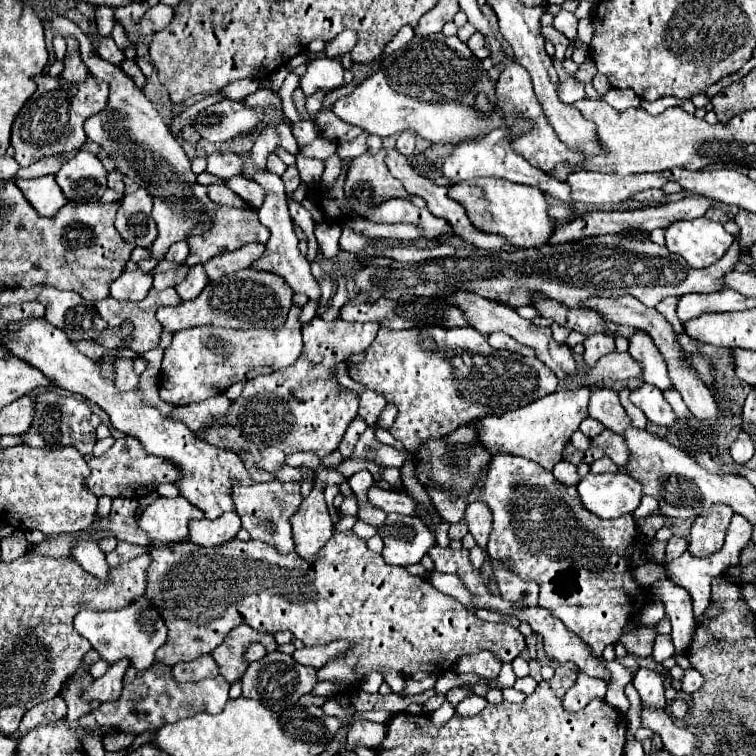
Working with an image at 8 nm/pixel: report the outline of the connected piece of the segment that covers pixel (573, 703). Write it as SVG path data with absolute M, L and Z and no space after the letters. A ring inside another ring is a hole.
M579 672L577 682L569 688L563 698L562 704L565 710L581 710L587 706L587 702L595 700L595 698L603 698L607 692L607 684L603 684L601 680L595 680L591 676L585 676L583 672Z

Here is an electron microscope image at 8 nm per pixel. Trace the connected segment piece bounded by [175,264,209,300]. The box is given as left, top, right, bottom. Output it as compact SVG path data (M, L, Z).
M195 264L195 266L189 268L187 278L185 278L175 290L179 292L179 296L181 296L183 300L193 300L195 296L201 294L201 290L205 288L207 282L209 282L209 278L207 278L207 274L205 274L203 264Z

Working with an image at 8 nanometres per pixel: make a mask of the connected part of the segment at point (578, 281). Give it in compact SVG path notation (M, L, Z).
M733 220L725 224L725 230L733 234L735 242L727 254L709 268L691 268L687 260L671 254L665 246L653 244L651 240L639 242L633 238L621 238L617 234L607 236L589 236L579 242L511 252L487 252L479 248L459 248L449 258L431 258L419 264L401 264L401 268L389 266L365 266L353 272L355 292L369 292L371 298L391 298L397 300L405 292L417 290L421 296L445 296L447 292L467 290L489 300L501 300L509 306L527 306L523 294L507 294L511 286L523 286L523 290L539 290L549 298L571 306L581 308L583 300L591 296L625 296L631 294L639 298L645 306L657 306L667 296L685 296L693 292L717 292L723 290L723 274L729 274L741 258L739 248L739 226Z

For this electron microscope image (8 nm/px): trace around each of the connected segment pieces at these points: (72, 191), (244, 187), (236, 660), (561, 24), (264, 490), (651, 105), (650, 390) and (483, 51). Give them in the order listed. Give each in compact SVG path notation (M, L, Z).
M79 150L69 158L55 178L73 202L99 202L107 190L107 170L101 160L87 150Z
M239 176L239 178L227 180L227 186L229 186L235 194L239 194L239 196L241 196L249 206L253 206L255 210L263 204L265 190L263 190L259 184L255 184L253 180L247 180L247 178Z
M241 624L237 628L233 628L223 646L217 646L211 656L215 658L217 666L219 666L219 674L227 680L227 682L235 682L243 676L243 672L247 670L247 662L243 660L243 652L251 642L261 642L267 652L277 650L277 642L273 638L273 634L267 632L259 632L249 628L247 624Z
M561 10L561 12L555 16L553 26L555 26L559 32L563 32L569 40L575 40L575 36L577 36L577 18L575 18L575 14L571 14L571 12L567 12L567 10Z
M271 482L271 484L251 484L251 486L233 486L233 502L237 506L237 514L241 516L243 528L251 534L253 540L265 542L281 554L289 554L295 550L295 540L291 532L291 522L289 518L295 514L295 510L301 504L301 494L299 494L299 482Z
M666 96L659 98L654 102L647 102L642 100L641 107L652 115L658 115L662 113L664 109L674 107L674 97Z
M643 382L639 388L629 392L629 400L643 410L649 422L659 426L671 426L675 422L675 414L667 400L663 398L663 392L647 382Z
M475 32L475 34L469 38L467 46L471 48L471 52L473 52L479 60L485 60L485 58L489 56L489 50L491 50L491 48L487 46L485 36L483 36L483 34L479 34L479 32Z

